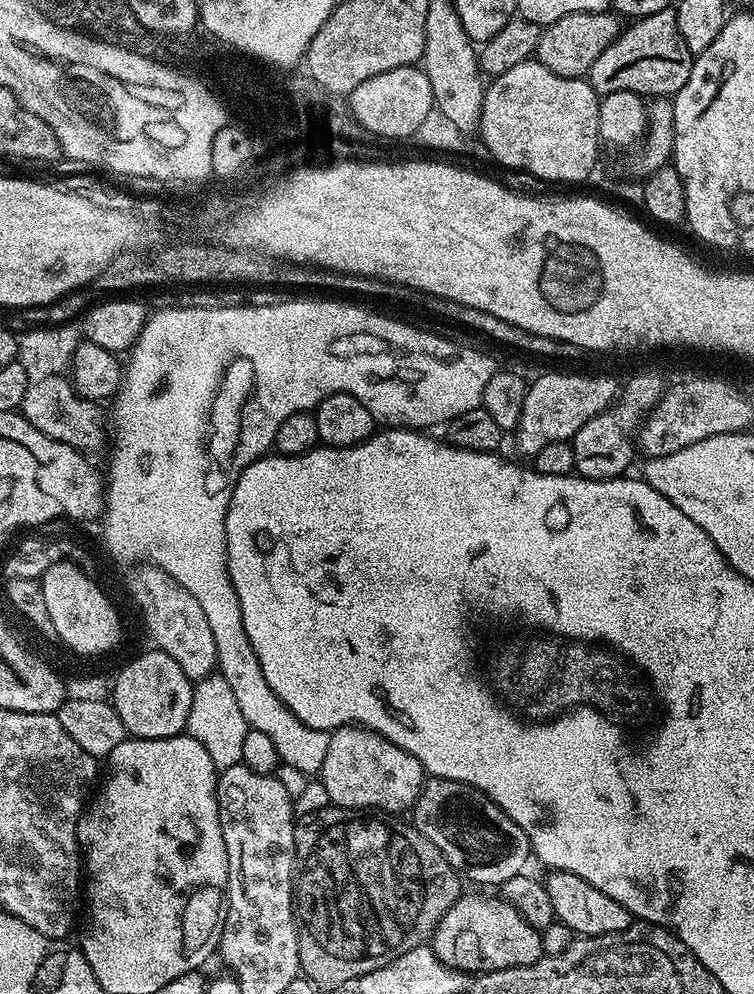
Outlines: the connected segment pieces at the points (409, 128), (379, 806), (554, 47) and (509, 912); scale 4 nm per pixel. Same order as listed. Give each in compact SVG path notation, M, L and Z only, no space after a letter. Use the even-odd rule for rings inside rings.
M420 66L386 70L386 74L366 78L366 82L362 82L362 86L358 86L352 91L350 103L352 103L351 117L356 119L373 137L385 136L388 140L400 140L403 136L412 138L432 108L430 81Z
M359 726L337 728L331 733L330 747L326 750L326 762L322 762L322 770L318 773L318 780L324 784L333 805L341 808L375 810L380 814L407 813L420 797L420 789L423 788L425 779L424 767L416 756L411 756L406 750L394 746L394 742L390 742L385 736Z
M612 10L566 14L558 18L558 22L547 25L541 31L535 59L539 60L542 66L546 66L546 70L559 76L584 78L594 66L598 54L602 54L602 50L606 50L606 46L610 46L610 42L614 42L621 31L621 17Z
M464 894L446 910L430 937L432 953L446 966L465 974L483 974L503 968L521 968L538 962L544 955L540 932L524 921L514 905L493 896Z

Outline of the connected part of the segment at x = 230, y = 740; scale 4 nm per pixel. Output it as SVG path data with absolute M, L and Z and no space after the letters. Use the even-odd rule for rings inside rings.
M213 674L193 687L186 732L200 744L203 755L210 757L213 768L223 770L240 763L242 742L248 729L246 718L242 718L242 709L230 691L230 682L226 682L223 676Z

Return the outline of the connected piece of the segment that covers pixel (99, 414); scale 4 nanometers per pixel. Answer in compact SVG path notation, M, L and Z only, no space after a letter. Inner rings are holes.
M63 375L42 377L33 379L26 390L26 398L22 405L22 415L31 422L42 434L54 438L63 444L69 444L77 450L84 448L100 448L104 444L104 412L95 400L84 400L76 395L76 389Z

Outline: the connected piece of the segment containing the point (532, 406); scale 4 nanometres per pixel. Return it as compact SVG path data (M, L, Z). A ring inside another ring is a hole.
M548 372L527 385L520 420L516 423L514 435L520 452L528 458L535 458L538 450L550 442L571 441L572 436L590 418L611 408L618 396L618 384L608 376L583 376L580 372Z

